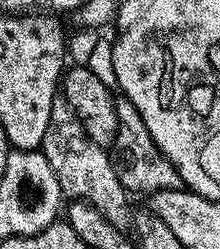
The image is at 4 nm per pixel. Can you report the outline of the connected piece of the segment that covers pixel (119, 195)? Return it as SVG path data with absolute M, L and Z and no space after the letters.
M57 97L53 101L49 127L45 132L41 150L43 156L49 161L49 165L53 165L53 173L57 173L57 181L68 200L83 199L98 209L109 221L113 221L113 225L122 228L128 226L129 193L117 177L110 154L101 145L93 142L89 133L85 133L77 113L67 103L66 98Z

